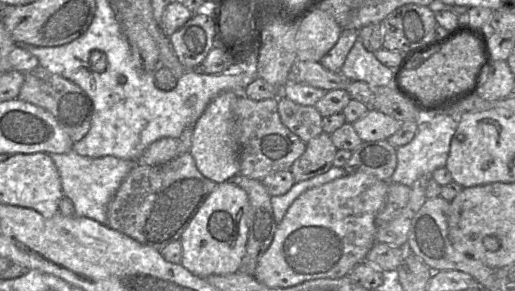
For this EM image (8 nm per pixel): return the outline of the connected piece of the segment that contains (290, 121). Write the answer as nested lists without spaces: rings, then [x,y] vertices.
[[[280,94],[278,112],[282,123],[303,142],[323,132],[322,116],[314,106],[297,104]]]

